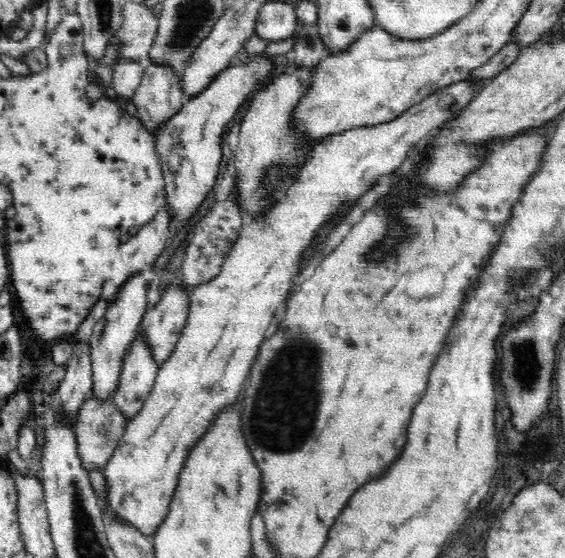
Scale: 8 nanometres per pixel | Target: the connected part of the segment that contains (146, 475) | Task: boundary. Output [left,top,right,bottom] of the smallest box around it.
[103,78,487,536]

